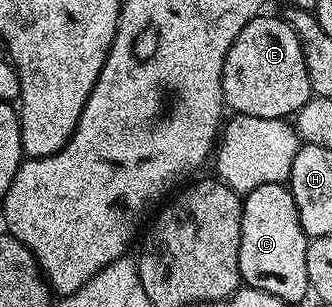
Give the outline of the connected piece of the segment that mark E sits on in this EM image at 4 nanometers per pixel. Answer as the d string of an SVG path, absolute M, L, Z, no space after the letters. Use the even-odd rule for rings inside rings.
M283 16L249 20L227 50L223 101L235 114L290 119L313 97L302 41Z

